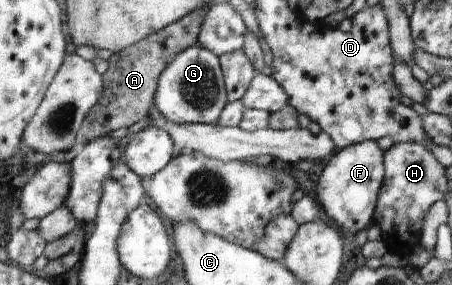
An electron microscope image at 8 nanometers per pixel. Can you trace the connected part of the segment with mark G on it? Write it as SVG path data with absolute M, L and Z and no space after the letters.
M200 44L183 51L161 75L156 107L168 121L181 125L217 125L225 105L229 103L228 90L220 67L218 55Z

